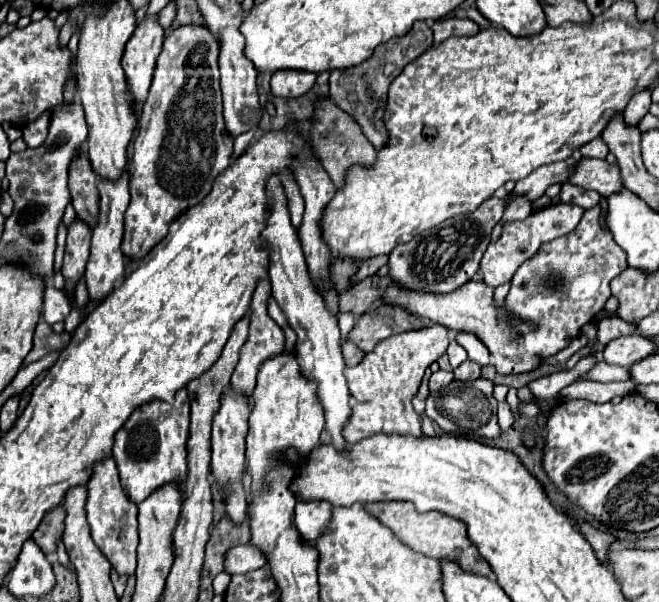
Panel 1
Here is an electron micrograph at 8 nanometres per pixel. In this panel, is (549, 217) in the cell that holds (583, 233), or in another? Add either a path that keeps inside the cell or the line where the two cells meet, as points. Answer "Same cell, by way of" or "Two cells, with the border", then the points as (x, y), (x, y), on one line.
Two cells, with the border (510, 283), (518, 268), (528, 258), (532, 258), (542, 244), (572, 232), (580, 223), (585, 210)

